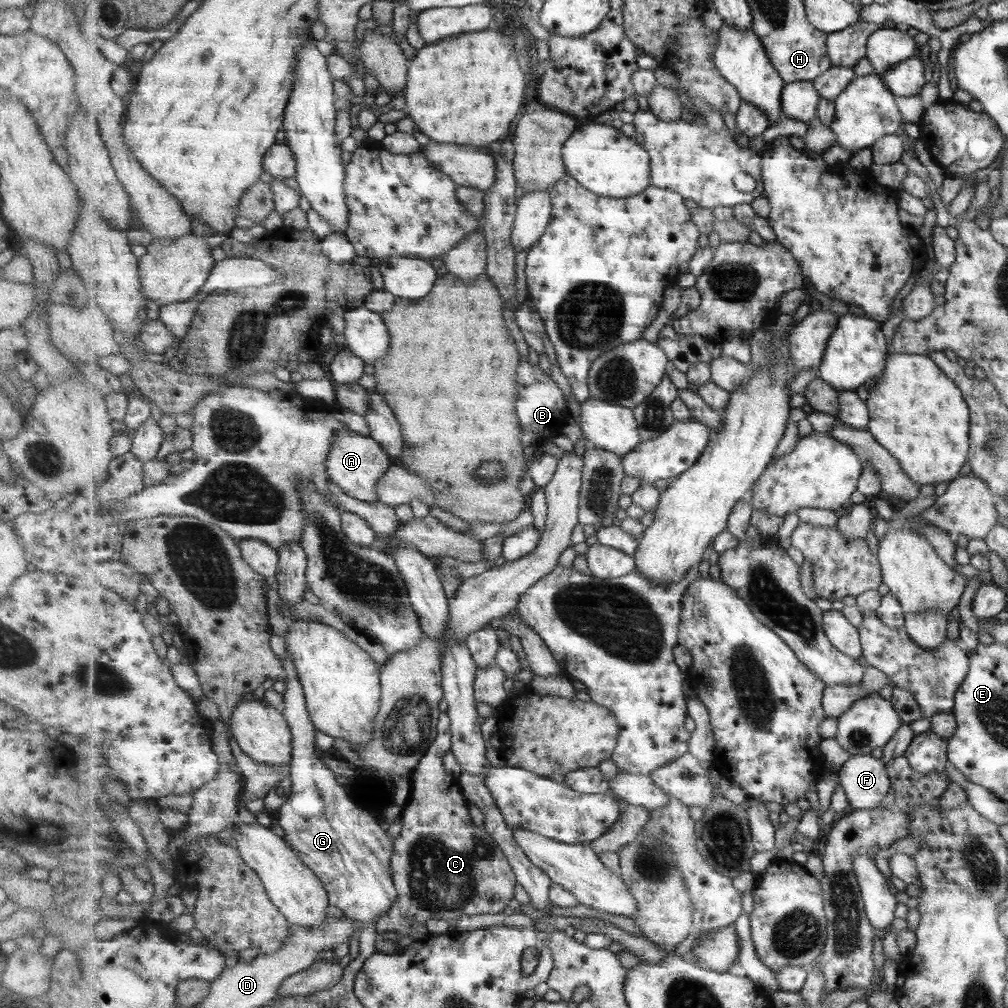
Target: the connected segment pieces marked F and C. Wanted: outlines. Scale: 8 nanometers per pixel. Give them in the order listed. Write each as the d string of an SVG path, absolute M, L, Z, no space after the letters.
M870 754L852 756L839 770L839 783L849 802L848 811L879 808L890 793L887 764Z
M447 711L441 713L438 737L412 773L411 794L402 814L400 835L394 840L391 862L394 872L392 875L398 887L398 901L387 915L376 922L379 935L383 932L407 935L413 922L425 925L431 918L449 921L465 914L477 916L508 912L511 900L516 898L518 878L511 868L511 861L484 826L473 824L473 818L469 814L469 801L463 794L459 776L452 776L445 768L445 755L452 750L451 728L450 714Z

